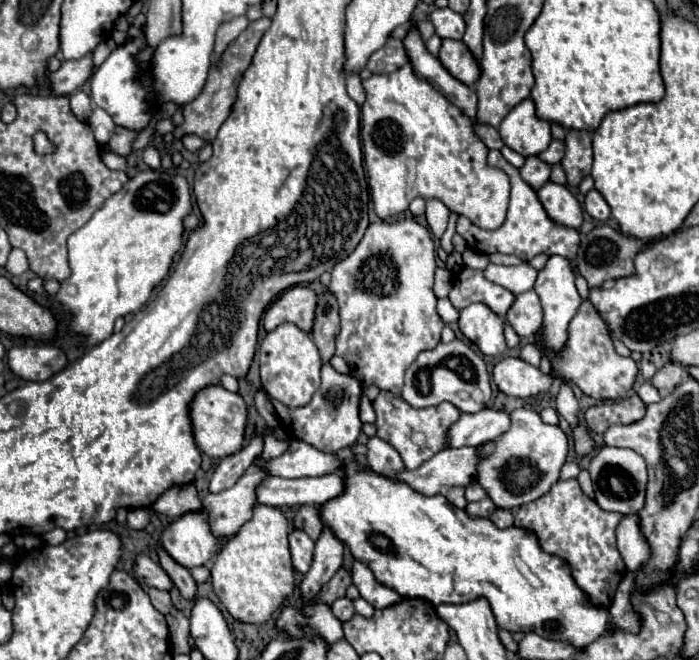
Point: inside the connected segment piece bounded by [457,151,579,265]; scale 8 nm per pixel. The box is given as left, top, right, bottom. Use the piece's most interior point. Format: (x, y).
(528, 230)

